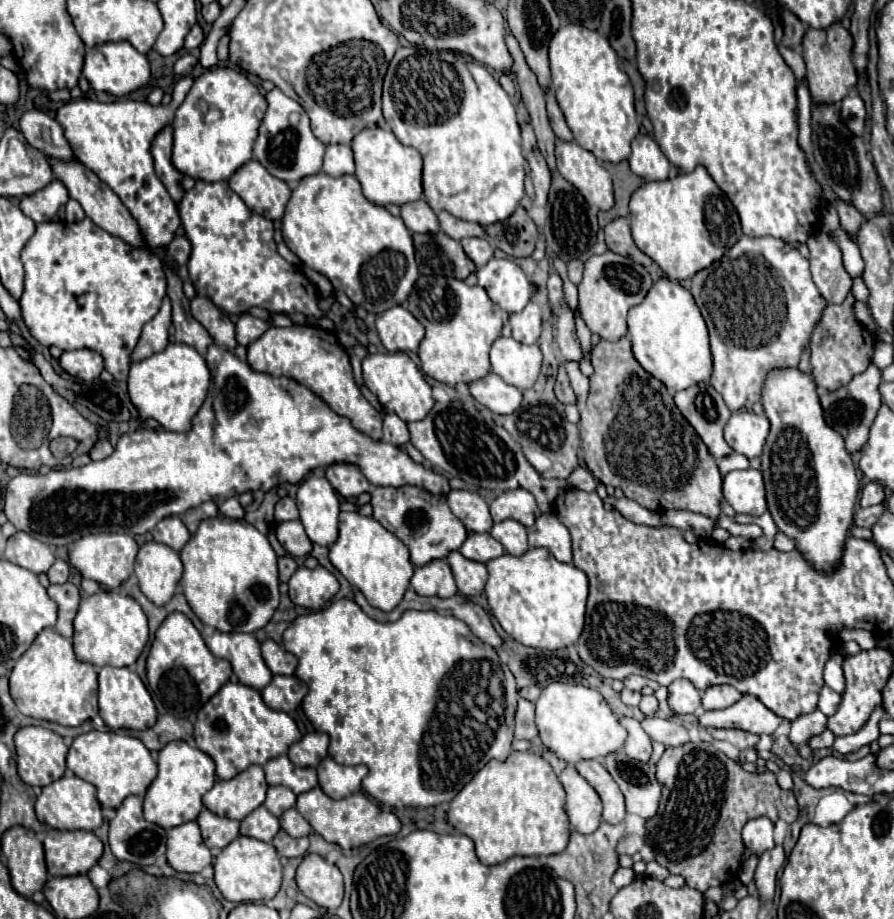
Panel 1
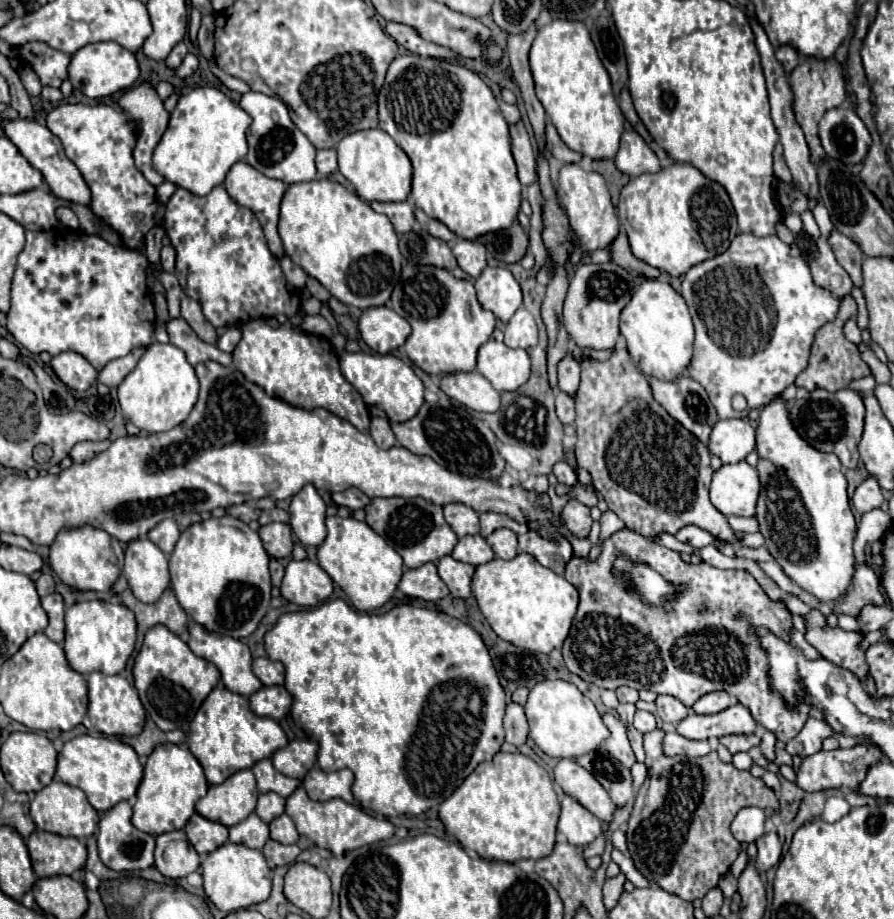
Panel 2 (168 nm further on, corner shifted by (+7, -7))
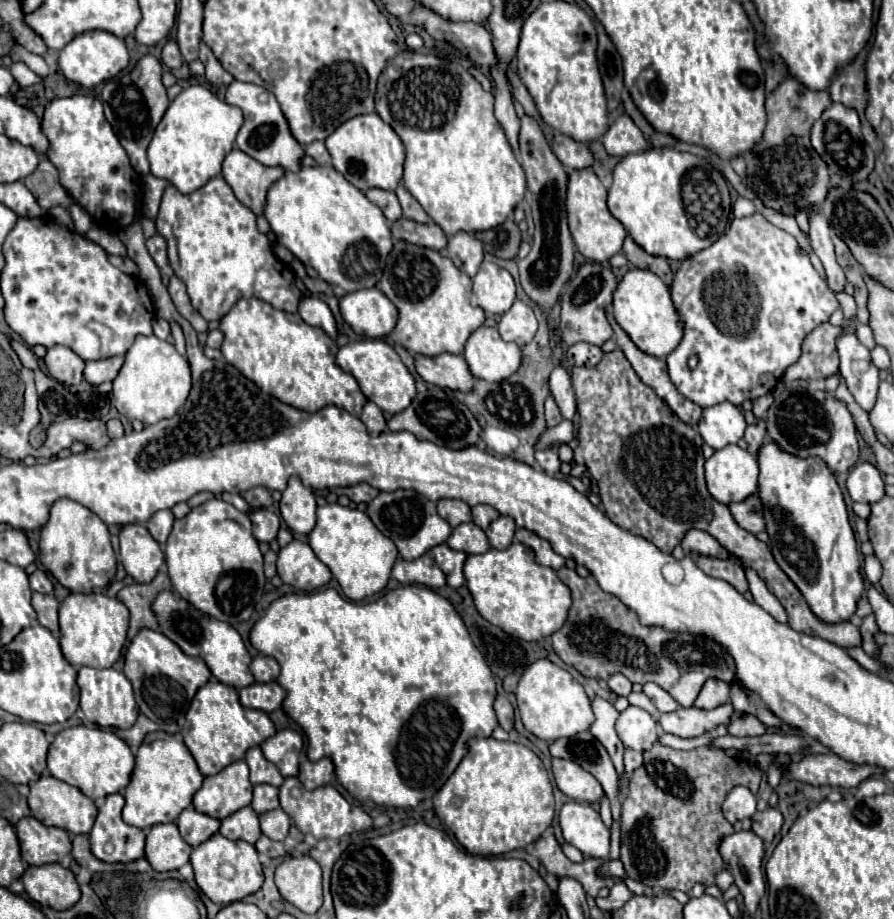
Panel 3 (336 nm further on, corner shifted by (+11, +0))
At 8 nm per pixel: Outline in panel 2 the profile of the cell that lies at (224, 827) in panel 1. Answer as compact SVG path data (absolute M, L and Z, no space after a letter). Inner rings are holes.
M198 812L192 814L192 818L184 826L184 832L186 832L190 844L194 846L194 850L202 856L216 850L224 842L228 842L228 828L218 822L206 820Z

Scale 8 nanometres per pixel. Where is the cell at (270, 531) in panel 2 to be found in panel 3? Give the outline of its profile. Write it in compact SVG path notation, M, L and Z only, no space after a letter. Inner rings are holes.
M256 509L250 513L250 521L254 527L254 537L260 543L272 543L280 529L280 519L268 509Z

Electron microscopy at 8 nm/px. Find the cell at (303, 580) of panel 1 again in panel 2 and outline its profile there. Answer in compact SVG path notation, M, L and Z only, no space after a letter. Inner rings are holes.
M290 560L282 580L282 596L298 606L318 606L334 590L332 578L312 560Z

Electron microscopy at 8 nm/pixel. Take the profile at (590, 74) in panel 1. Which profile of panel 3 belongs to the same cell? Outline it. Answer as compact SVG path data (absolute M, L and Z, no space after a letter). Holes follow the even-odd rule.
M542 3L522 25L518 73L546 125L580 143L592 143L610 129L606 95L596 61L596 29L576 3Z

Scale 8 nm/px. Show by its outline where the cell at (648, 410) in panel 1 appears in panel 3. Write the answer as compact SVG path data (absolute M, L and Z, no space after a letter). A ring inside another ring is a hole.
M620 349L604 353L596 367L574 367L572 385L578 407L578 447L574 449L574 461L584 463L588 473L598 481L602 509L606 507L604 513L612 523L648 539L664 553L672 553L684 533L692 527L710 533L732 555L738 555L744 565L756 569L756 573L766 581L770 593L784 605L792 629L822 637L844 649L860 647L862 633L864 651L876 657L878 647L872 635L878 631L878 625L874 615L864 617L858 631L852 621L824 623L810 611L798 587L774 563L768 545L740 529L728 507L712 499L708 493L704 483L700 433L680 421L668 405L664 405L664 401L660 401L658 395L640 381Z

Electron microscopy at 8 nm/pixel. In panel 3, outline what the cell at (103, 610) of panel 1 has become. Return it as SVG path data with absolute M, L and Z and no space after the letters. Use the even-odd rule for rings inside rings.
M70 593L60 603L60 647L66 657L66 661L74 667L94 667L104 669L112 667L120 655L122 647L126 643L126 631L128 631L128 607L118 601L110 599L104 593Z

